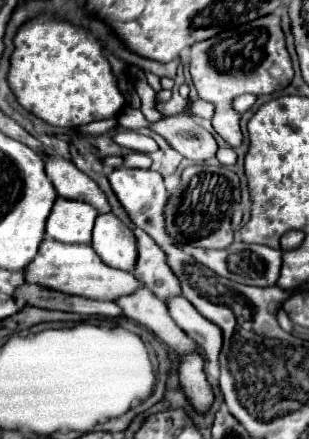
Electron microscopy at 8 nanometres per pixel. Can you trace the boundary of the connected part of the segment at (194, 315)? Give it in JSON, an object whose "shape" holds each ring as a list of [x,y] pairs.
{"shape":[[[174,297],[172,301],[168,301],[168,311],[170,311],[172,319],[176,321],[176,325],[180,329],[184,329],[184,333],[202,347],[209,368],[210,366],[213,368],[211,374],[218,375],[220,349],[222,349],[222,331],[220,331],[220,327],[214,325],[212,321],[208,321],[206,317],[202,317],[194,309],[194,305],[184,297]]]}

